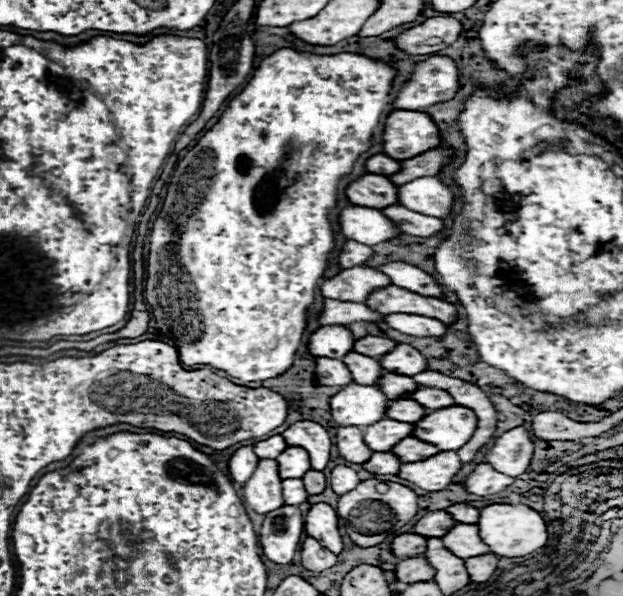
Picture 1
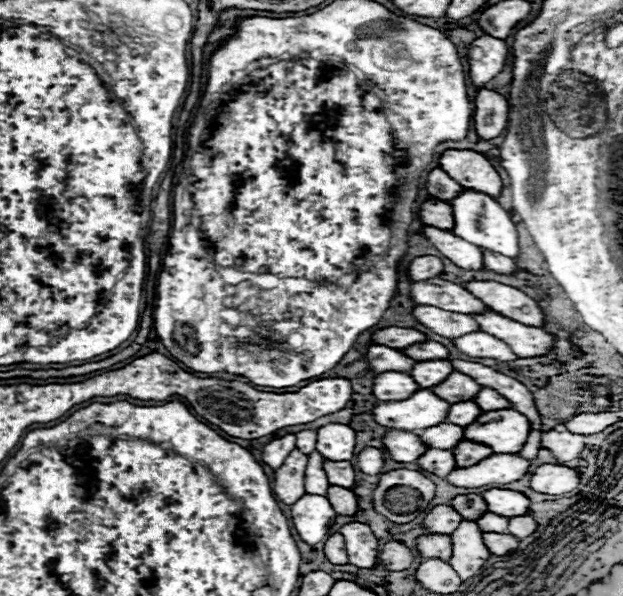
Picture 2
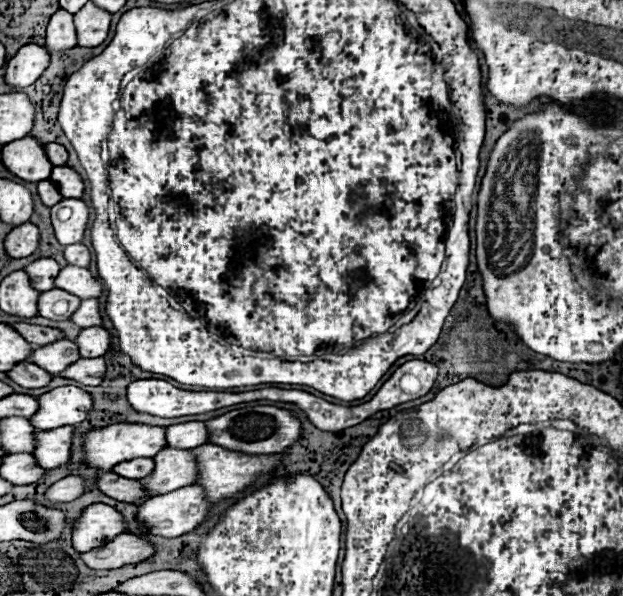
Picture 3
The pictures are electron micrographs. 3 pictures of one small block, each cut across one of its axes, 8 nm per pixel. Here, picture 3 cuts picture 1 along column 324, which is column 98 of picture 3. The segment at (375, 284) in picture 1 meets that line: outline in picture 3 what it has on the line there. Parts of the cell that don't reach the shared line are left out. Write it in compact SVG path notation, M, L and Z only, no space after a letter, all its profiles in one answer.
M66 266L60 270L54 282L56 288L66 290L82 300L88 298L100 298L104 292L104 286L90 274L88 268L78 268L78 266Z

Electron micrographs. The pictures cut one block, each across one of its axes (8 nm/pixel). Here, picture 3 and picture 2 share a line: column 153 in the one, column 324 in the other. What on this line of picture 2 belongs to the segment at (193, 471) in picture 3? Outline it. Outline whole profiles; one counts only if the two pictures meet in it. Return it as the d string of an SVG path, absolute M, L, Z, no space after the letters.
M314 450L314 454L308 456L308 466L304 472L304 486L306 486L306 494L318 494L318 496L326 496L326 490L330 486L326 472L322 468L322 454L318 454Z

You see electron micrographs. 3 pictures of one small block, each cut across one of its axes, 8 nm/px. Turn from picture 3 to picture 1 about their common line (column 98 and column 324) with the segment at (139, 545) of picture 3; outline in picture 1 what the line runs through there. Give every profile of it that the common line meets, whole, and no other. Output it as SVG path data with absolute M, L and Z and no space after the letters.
M308 536L302 544L302 564L304 564L304 568L318 572L318 570L326 570L326 568L332 568L334 564L338 564L338 556L334 552L326 550L318 540Z

